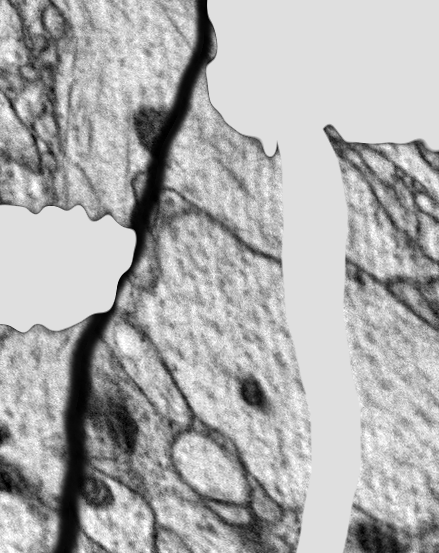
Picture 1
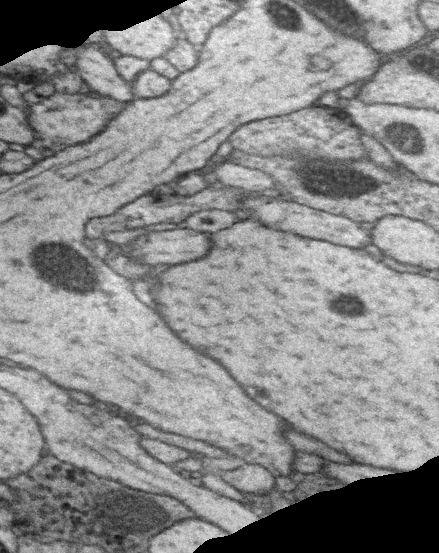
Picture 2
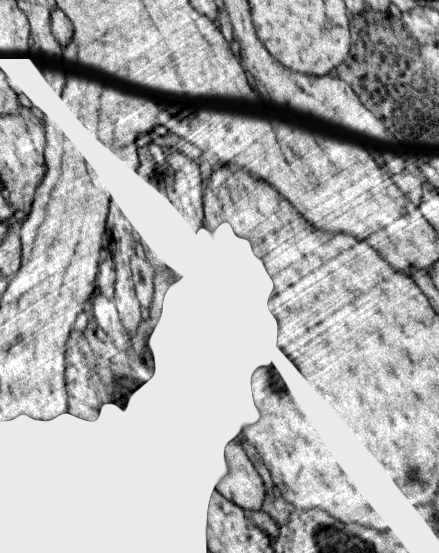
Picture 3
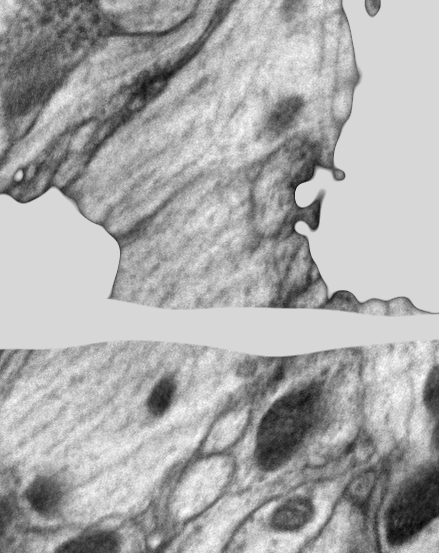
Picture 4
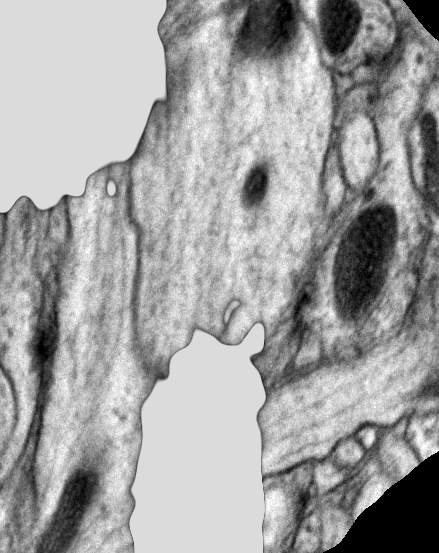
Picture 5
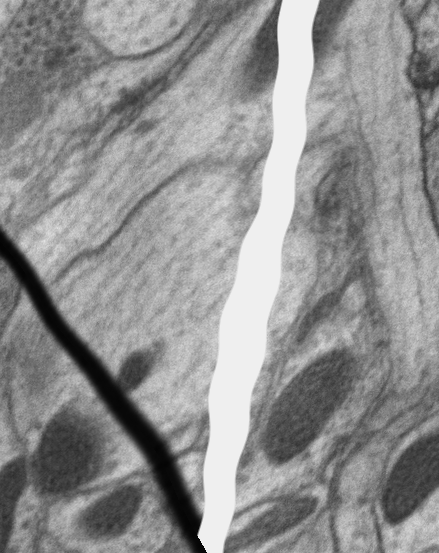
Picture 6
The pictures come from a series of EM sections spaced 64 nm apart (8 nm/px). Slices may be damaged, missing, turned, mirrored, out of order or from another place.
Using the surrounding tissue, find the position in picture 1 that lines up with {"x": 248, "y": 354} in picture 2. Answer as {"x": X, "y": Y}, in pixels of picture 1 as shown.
{"x": 253, "y": 278}

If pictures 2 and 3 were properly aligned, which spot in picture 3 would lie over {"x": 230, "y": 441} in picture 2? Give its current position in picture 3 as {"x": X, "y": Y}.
{"x": 395, "y": 203}

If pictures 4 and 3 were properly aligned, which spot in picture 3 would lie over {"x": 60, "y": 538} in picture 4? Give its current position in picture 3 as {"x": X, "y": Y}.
{"x": 367, "y": 531}

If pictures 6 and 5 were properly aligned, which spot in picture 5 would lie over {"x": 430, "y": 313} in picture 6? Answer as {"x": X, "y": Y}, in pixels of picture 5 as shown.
{"x": 366, "y": 406}

